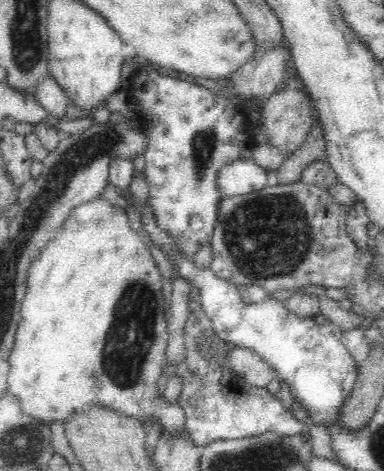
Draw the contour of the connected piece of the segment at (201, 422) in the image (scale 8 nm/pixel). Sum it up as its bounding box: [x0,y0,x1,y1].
[171,308,306,448]

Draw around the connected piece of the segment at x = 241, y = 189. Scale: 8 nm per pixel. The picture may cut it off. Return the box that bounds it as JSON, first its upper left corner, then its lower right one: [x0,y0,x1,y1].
[215,155,267,195]

